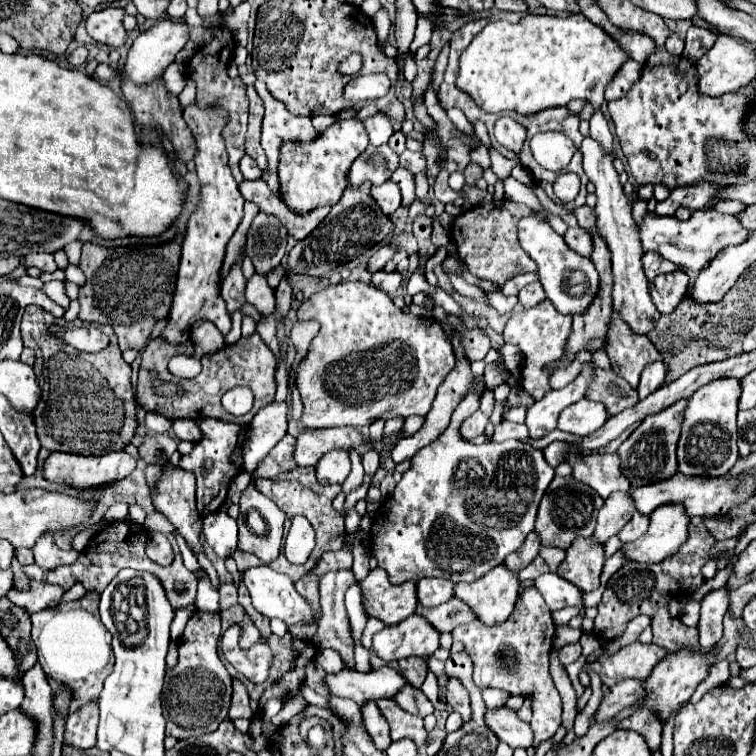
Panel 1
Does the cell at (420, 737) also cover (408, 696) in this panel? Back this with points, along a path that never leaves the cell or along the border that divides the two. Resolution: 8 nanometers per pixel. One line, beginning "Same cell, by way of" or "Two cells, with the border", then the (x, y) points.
Two cells, with the border (392, 699), (401, 709), (404, 709), (407, 713), (423, 718)

